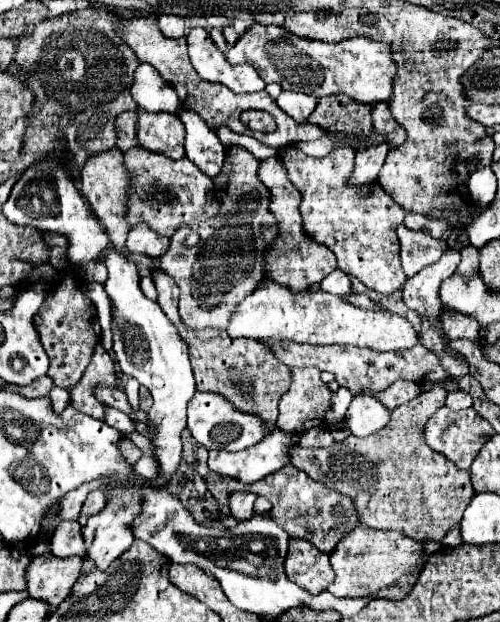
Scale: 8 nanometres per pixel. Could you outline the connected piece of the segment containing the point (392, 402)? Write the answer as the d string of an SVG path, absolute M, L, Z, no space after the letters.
M395 381L389 389L381 391L381 393L373 393L373 391L365 391L365 395L377 395L381 399L381 403L385 403L385 407L389 407L391 411L403 403L409 403L413 399L417 399L421 395L421 385L415 381Z

